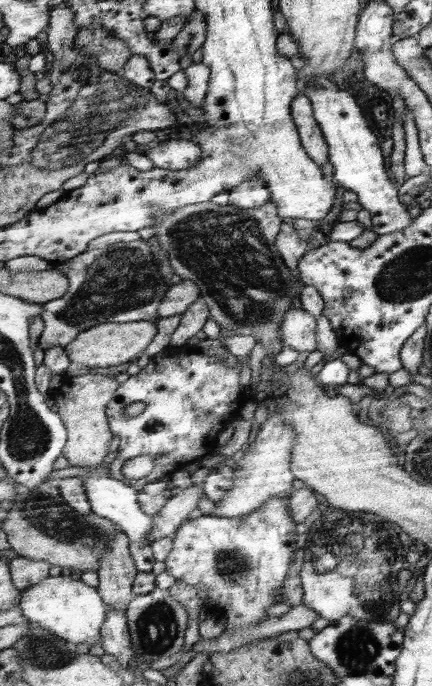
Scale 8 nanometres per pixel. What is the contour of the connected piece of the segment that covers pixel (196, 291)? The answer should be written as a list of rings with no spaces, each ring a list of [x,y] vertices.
[[[182,280],[172,285],[168,294],[164,295],[163,302],[159,304],[159,316],[174,316],[188,310],[188,307],[200,298],[200,288],[192,280]]]

